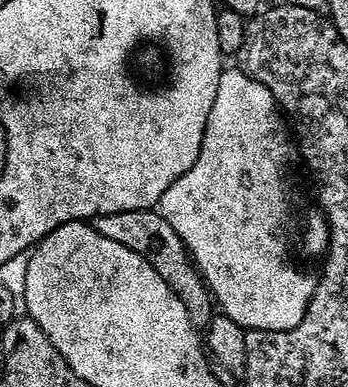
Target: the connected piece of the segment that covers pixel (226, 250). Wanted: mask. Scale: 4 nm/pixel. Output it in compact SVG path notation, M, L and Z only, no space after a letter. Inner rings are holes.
M225 68L218 79L218 89L214 91L214 105L210 107L210 117L206 119L206 131L202 135L202 147L198 151L198 159L194 159L194 167L186 171L166 191L160 200L158 211L174 231L178 231L178 239L188 248L188 253L196 263L196 268L204 276L204 281L211 289L215 304L219 306L223 313L234 323L238 323L245 331L250 329L265 329L266 331L286 331L298 327L302 323L304 313L308 309L308 304L312 298L312 293L316 290L317 278L308 273L303 273L294 262L288 258L288 176L292 173L292 153L294 157L294 137L286 124L286 118L277 105L274 95L258 79L254 79L243 68Z

